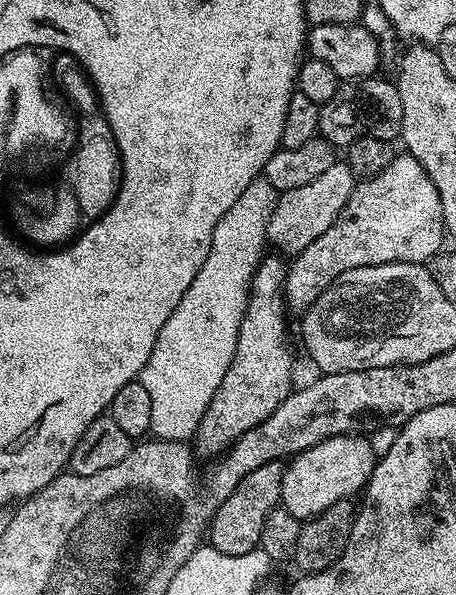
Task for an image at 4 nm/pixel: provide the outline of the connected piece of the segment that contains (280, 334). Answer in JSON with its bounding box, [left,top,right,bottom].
[194,252,295,454]

